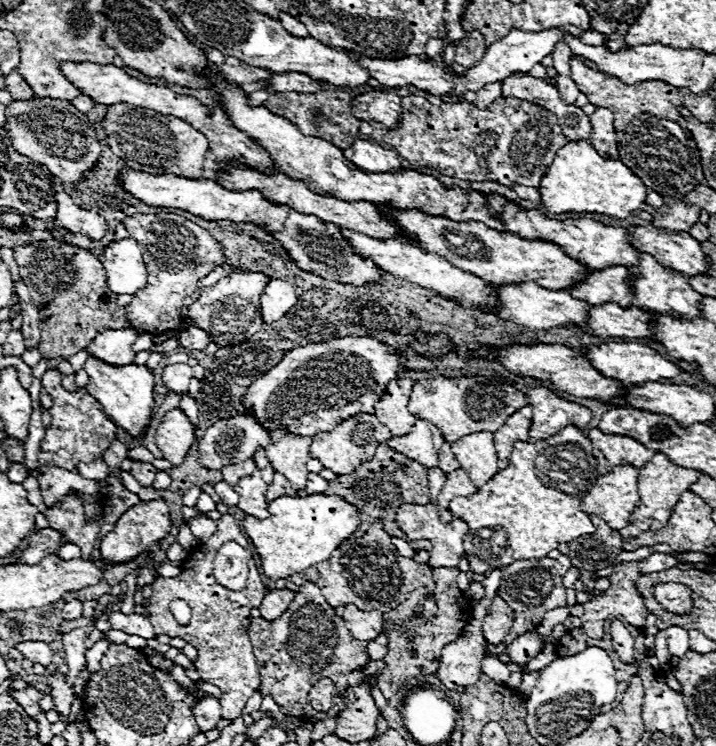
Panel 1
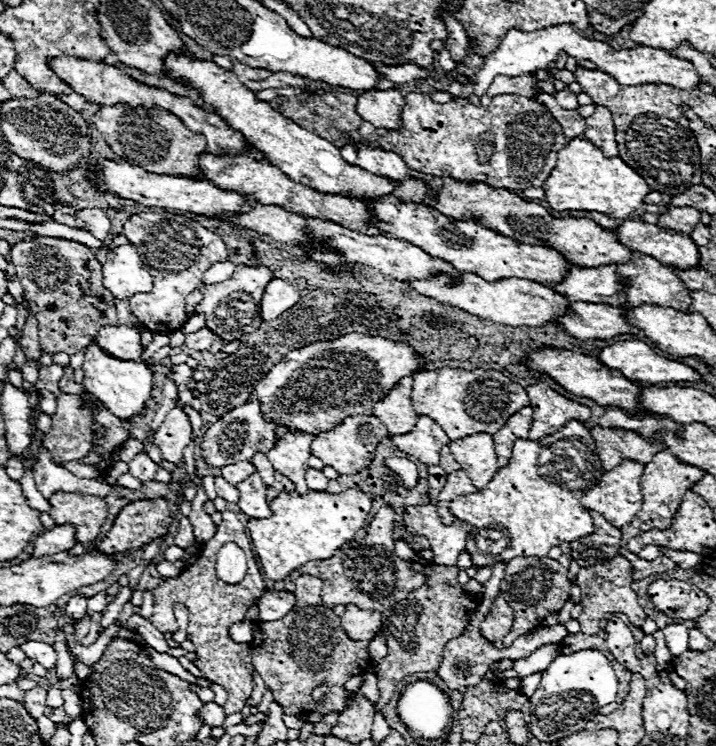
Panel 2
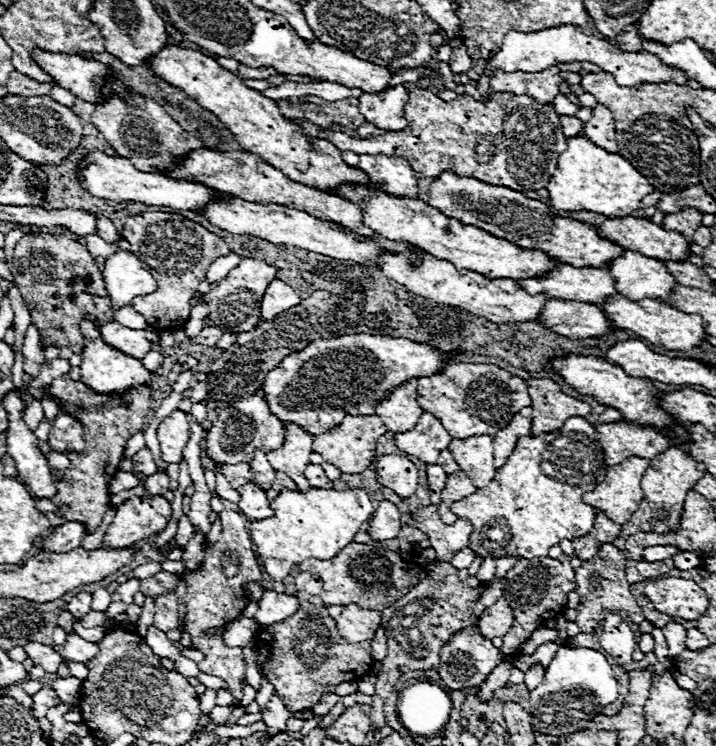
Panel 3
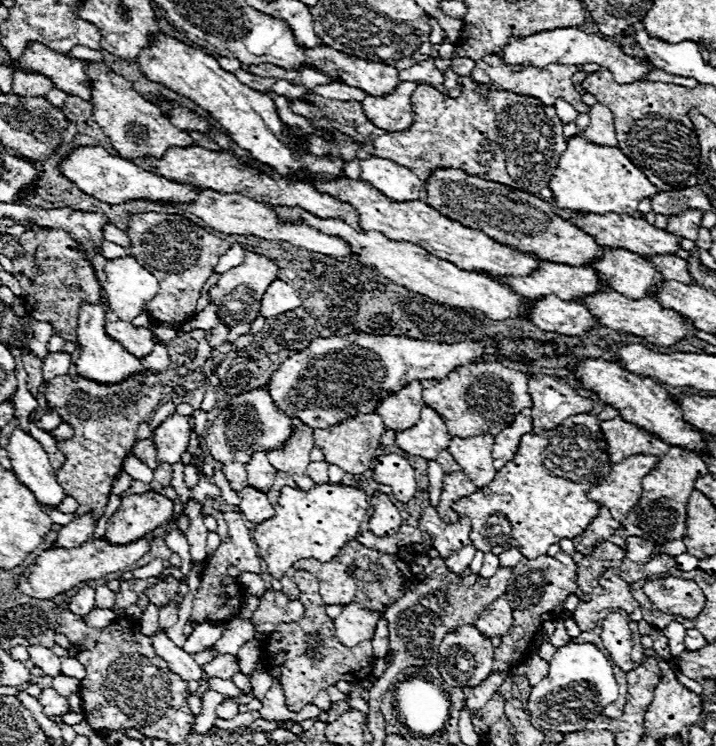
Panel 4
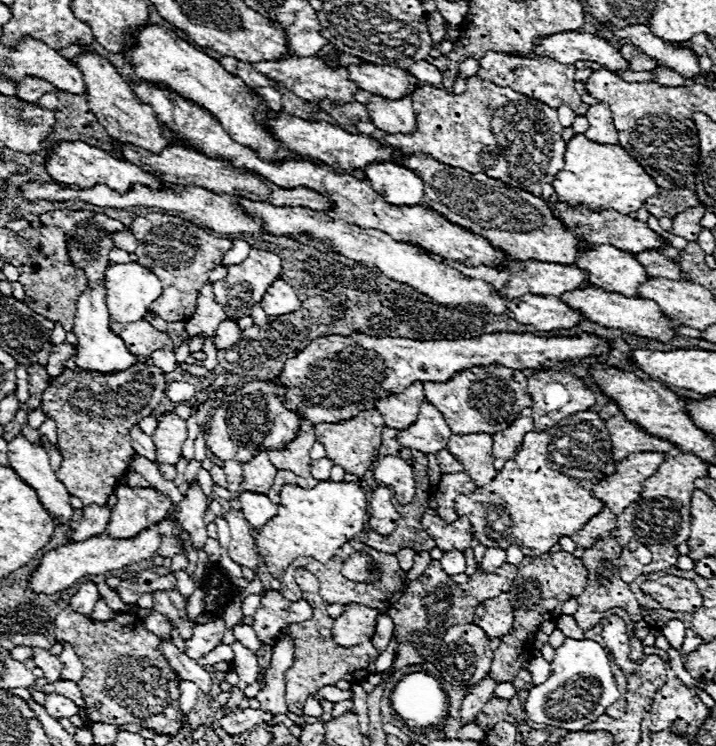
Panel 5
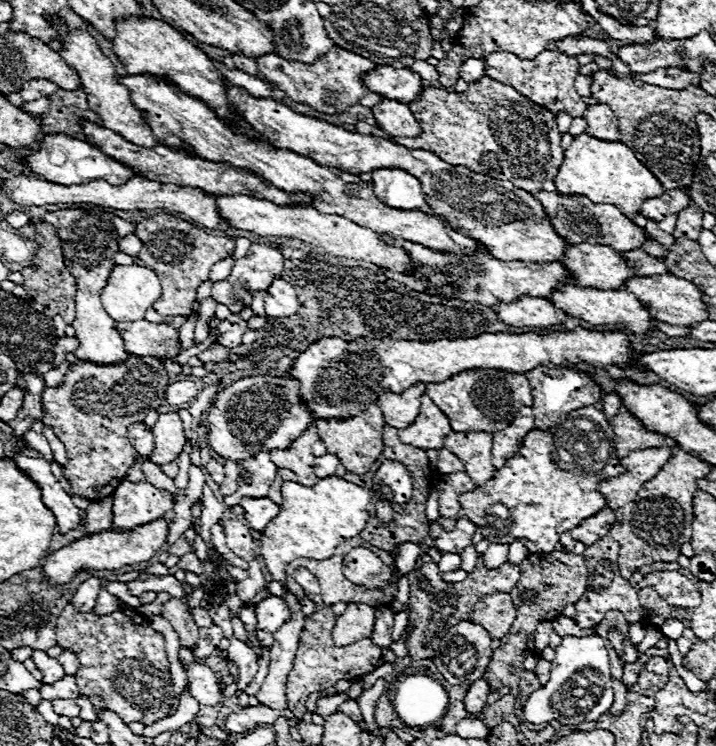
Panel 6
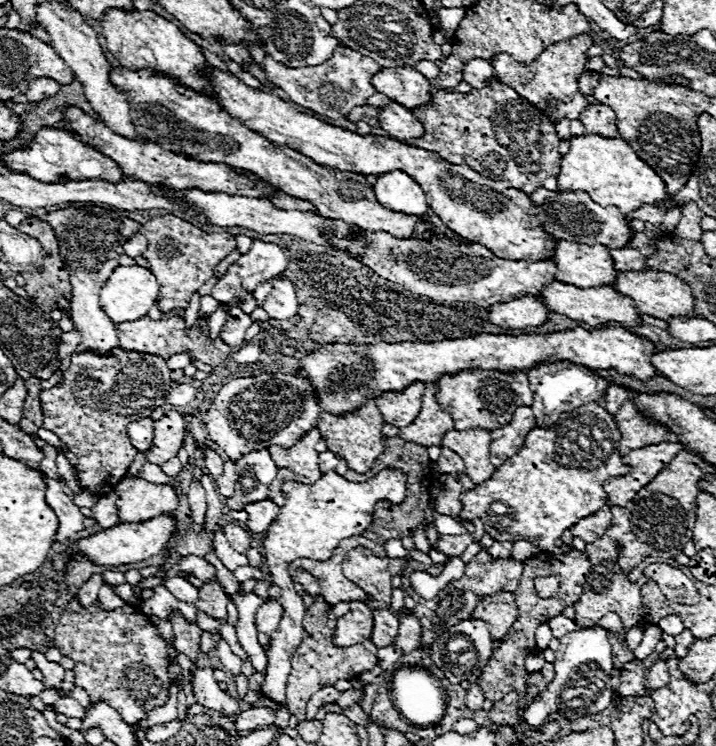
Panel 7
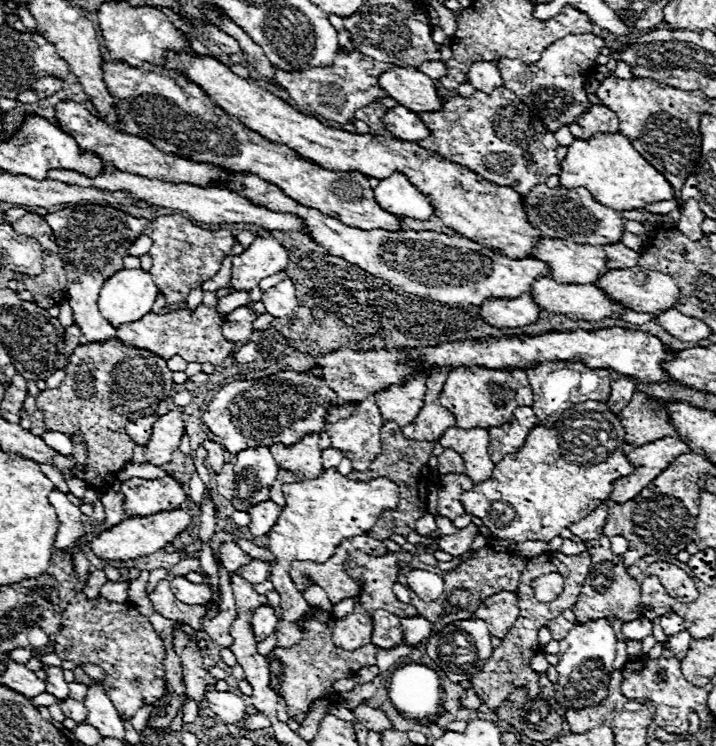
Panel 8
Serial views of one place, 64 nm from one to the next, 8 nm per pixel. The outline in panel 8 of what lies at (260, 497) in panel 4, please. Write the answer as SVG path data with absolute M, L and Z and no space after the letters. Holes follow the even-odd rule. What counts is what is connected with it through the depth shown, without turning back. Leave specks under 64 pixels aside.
M266 500L266 502L260 502L260 504L252 506L248 510L248 514L250 514L250 526L248 526L250 532L254 536L264 536L276 524L276 520L280 516L280 508L272 500Z

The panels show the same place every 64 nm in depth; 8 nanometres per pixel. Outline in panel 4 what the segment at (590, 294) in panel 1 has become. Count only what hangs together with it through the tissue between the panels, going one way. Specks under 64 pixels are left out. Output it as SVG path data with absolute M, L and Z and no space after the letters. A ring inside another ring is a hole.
M540 262L528 276L498 276L500 282L510 282L514 294L526 298L542 298L556 294L562 300L582 298L586 294L606 292L608 288L598 282L596 270L586 266L566 266L554 262Z

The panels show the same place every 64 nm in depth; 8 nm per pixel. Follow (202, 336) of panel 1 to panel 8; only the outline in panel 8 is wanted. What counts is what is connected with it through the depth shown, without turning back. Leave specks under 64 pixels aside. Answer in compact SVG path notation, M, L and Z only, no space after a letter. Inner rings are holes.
M240 306L236 308L230 316L228 316L228 322L224 324L222 328L222 334L232 340L232 342L246 342L254 330L252 330L252 322L258 318L258 314L248 308L248 306Z

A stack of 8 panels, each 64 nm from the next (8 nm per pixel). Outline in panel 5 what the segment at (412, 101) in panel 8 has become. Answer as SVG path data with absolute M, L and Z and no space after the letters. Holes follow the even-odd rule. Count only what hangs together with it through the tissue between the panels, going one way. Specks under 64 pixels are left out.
M360 64L350 66L350 80L358 84L358 88L386 98L404 98L412 94L418 86L418 80L402 68L384 66L384 64Z

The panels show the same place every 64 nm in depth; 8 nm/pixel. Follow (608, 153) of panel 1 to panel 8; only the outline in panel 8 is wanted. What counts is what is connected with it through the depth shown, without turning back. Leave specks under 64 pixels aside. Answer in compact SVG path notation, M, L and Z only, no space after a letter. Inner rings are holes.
M594 104L590 110L586 110L586 114L582 114L582 118L578 118L578 124L584 130L582 138L590 138L590 134L596 134L596 132L606 132L606 134L618 132L618 118L606 106Z

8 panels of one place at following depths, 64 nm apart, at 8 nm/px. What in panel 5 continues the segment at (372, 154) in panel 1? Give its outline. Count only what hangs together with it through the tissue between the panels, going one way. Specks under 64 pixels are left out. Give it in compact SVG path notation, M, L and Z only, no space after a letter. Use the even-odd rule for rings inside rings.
M386 162L370 164L364 174L386 202L392 202L394 206L422 204L424 184L412 170Z

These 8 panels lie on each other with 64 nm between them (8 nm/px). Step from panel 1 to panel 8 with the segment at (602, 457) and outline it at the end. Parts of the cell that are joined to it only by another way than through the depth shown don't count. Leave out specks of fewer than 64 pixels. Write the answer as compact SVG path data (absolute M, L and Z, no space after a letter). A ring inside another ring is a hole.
M636 392L630 404L622 408L618 416L622 418L626 442L630 446L642 446L664 436L678 436L666 408L644 392Z

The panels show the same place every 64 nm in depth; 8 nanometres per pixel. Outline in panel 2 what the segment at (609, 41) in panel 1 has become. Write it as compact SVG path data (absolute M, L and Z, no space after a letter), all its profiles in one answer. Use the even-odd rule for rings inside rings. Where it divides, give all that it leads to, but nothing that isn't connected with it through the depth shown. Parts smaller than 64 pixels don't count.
M624 26L622 32L618 32L616 36L610 38L610 46L616 48L616 50L622 50L622 48L632 50L634 46L638 46L638 44L634 44L634 40L630 40L630 30L632 30L630 26Z

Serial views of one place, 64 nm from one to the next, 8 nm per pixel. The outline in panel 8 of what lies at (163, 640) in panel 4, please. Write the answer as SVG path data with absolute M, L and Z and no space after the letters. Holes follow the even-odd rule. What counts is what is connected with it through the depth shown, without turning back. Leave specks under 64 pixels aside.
M206 692L208 708L216 714L216 720L222 724L238 724L246 718L248 708L240 696L234 692Z

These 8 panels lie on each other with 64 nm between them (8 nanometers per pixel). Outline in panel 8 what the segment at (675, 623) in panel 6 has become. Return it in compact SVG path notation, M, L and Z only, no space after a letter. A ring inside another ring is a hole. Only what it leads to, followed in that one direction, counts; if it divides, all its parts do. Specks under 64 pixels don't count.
M668 612L668 614L660 616L660 626L662 626L662 630L664 630L666 636L674 636L674 634L678 634L678 632L684 630L684 620L678 614Z

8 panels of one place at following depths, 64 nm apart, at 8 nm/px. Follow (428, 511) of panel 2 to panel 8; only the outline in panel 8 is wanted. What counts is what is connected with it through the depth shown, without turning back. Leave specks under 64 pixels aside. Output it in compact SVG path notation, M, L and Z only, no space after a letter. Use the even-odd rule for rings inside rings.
M468 524L466 528L462 528L458 534L450 534L450 536L442 536L440 538L440 550L448 552L452 556L460 556L464 552L470 550L474 538L478 536L478 528L474 524Z

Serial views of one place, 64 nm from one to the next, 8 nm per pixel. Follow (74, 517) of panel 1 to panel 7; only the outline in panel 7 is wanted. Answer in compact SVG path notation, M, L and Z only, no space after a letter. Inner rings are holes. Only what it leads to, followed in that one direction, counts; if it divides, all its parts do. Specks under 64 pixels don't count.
M122 348L110 354L74 352L62 382L40 392L44 428L58 434L78 456L74 472L84 490L104 496L124 478L136 456L126 426L136 418L150 416L156 406L166 402L172 384L170 374L166 360L154 354L136 354Z

